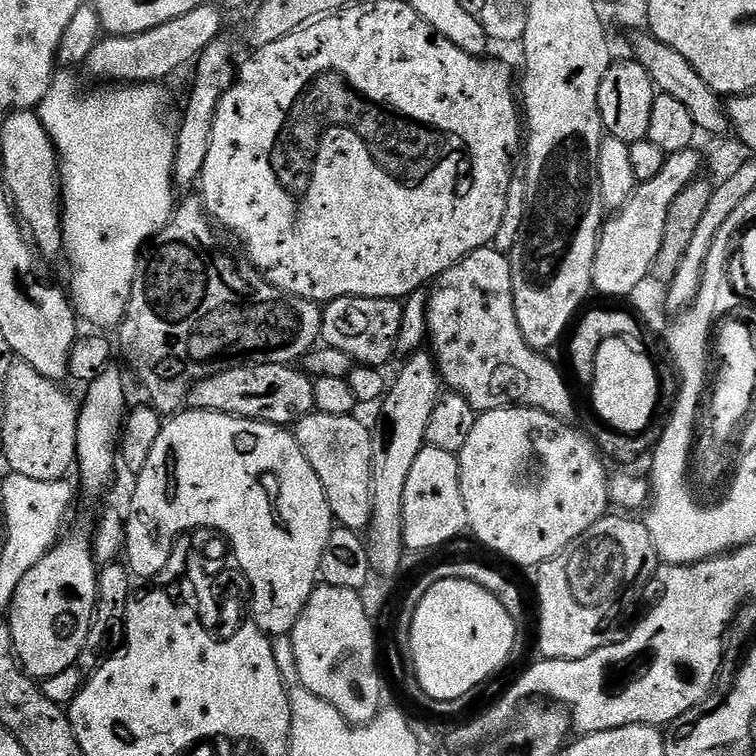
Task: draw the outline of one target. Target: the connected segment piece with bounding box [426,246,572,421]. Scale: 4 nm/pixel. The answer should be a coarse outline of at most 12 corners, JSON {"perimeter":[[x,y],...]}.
{"perimeter":[[479,248],[428,292],[445,389],[477,413],[567,421],[572,392],[514,314],[512,261]]}

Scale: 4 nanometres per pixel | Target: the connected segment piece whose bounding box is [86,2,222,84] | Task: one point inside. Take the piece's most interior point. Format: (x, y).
(149, 57)

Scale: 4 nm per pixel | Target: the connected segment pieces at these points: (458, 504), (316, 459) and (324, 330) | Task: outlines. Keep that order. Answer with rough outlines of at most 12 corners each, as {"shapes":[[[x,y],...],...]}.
{"shapes":[[[426,446],[402,494],[405,549],[466,532],[457,453]],[[311,412],[295,424],[333,521],[372,517],[372,428]],[[327,301],[323,343],[360,366],[394,356],[403,303]]]}

